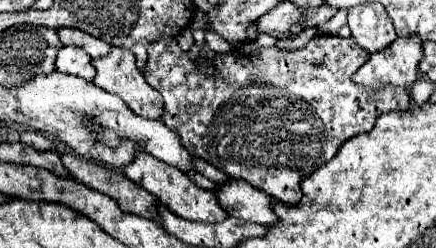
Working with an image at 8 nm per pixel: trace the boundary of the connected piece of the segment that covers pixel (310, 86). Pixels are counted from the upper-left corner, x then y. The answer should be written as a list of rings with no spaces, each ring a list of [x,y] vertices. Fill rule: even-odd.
[[[315,35],[297,51],[259,47],[247,41],[227,55],[215,53],[215,77],[197,71],[197,59],[213,59],[213,51],[207,45],[193,45],[189,53],[183,53],[175,39],[159,39],[147,47],[147,51],[149,61],[143,69],[143,77],[163,95],[163,123],[179,133],[187,151],[221,169],[231,179],[243,179],[285,205],[297,205],[301,201],[301,179],[333,159],[347,139],[371,131],[381,113],[407,111],[411,107],[409,89],[383,87],[383,91],[371,95],[371,91],[363,91],[363,87],[351,83],[351,75],[369,59],[369,53],[359,47],[353,37]]]

